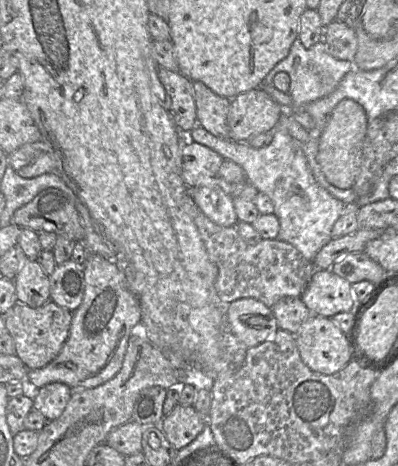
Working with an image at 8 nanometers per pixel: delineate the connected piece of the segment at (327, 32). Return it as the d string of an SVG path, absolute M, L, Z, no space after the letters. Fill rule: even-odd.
M334 20L324 27L323 40L333 57L353 61L358 47L357 36L353 28L342 21Z

